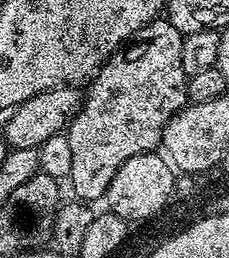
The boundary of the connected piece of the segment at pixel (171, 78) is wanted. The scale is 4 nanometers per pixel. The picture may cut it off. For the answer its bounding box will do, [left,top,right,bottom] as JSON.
[66,19,189,201]

